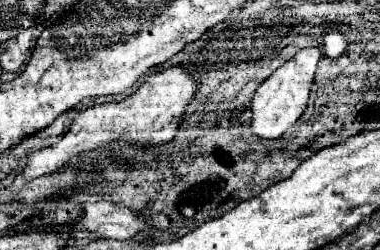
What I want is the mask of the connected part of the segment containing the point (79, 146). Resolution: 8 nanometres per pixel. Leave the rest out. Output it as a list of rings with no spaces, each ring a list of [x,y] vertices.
[[[181,66],[165,68],[161,72],[151,74],[137,88],[135,94],[123,98],[121,102],[99,104],[99,106],[93,106],[93,108],[87,108],[85,112],[81,112],[73,120],[69,132],[55,146],[33,152],[27,158],[23,178],[33,180],[33,178],[39,178],[39,176],[45,176],[45,174],[53,174],[65,162],[69,162],[69,158],[79,156],[79,154],[89,152],[89,150],[95,150],[111,138],[125,138],[129,142],[139,142],[139,144],[145,144],[145,146],[171,142],[175,138],[175,132],[179,130],[181,122],[183,122],[183,116],[187,112],[189,102],[193,100],[195,92],[197,92],[197,86],[199,86],[199,80],[193,78],[191,72],[181,68]]]

